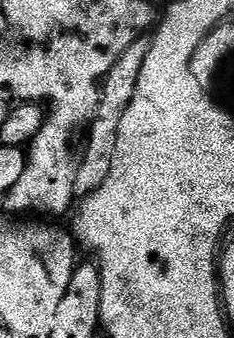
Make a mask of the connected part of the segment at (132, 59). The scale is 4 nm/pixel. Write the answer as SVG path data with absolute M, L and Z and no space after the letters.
M143 35L138 37L125 49L124 54L116 61L99 88L99 101L95 117L88 127L88 149L82 154L74 176L74 192L77 196L86 197L102 185L111 170L111 157L115 153L116 135L120 119L135 94L136 83L139 79L140 68L144 65L150 50L151 38Z

